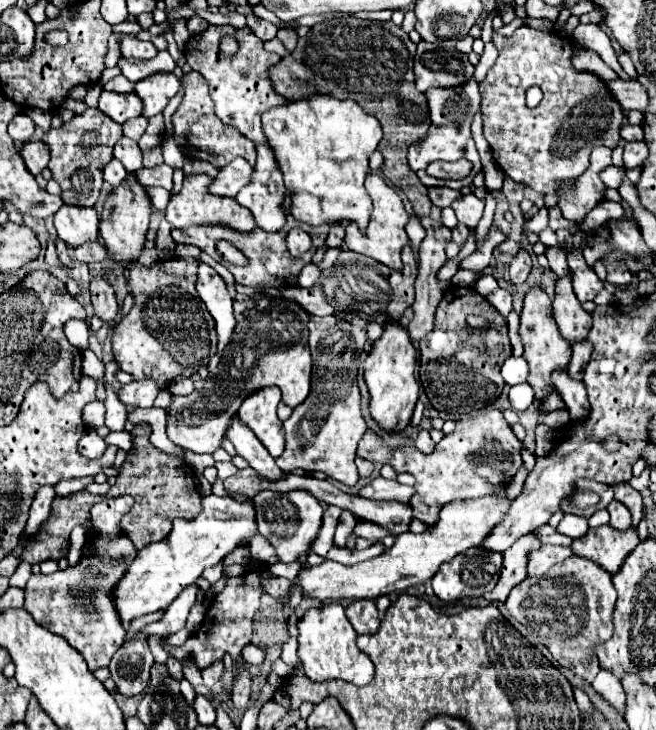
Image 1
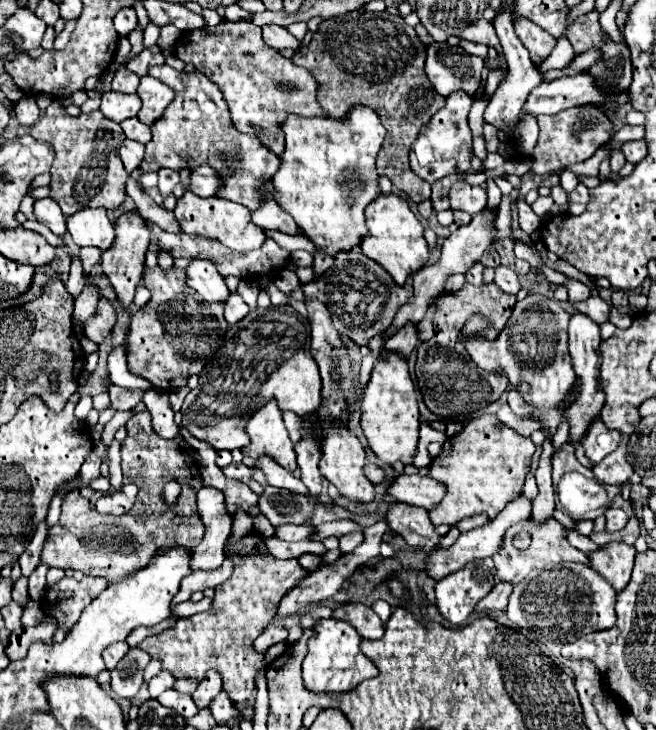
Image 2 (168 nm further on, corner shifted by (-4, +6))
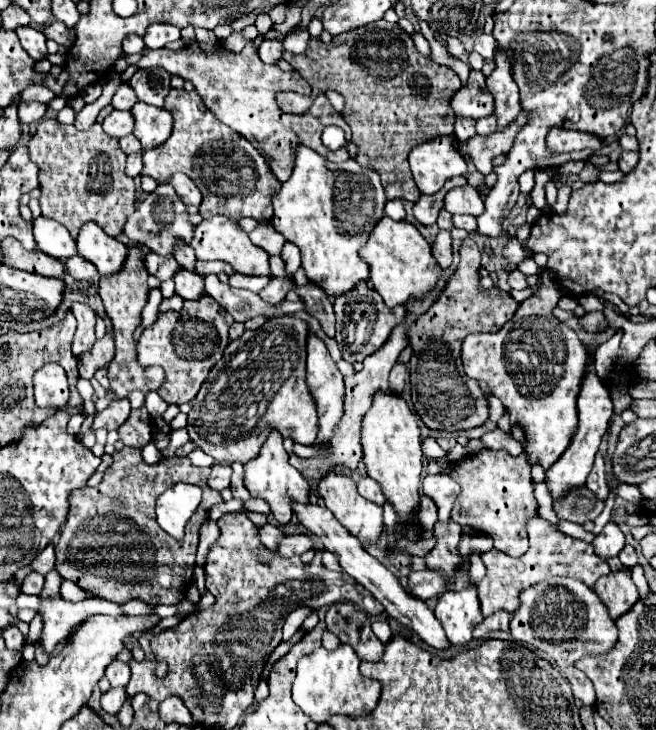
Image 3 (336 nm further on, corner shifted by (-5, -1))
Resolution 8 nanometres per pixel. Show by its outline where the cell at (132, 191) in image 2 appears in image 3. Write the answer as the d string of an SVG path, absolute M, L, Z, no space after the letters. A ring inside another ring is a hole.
M179 240L177 246L173 246L173 256L175 256L175 260L179 262L181 268L185 268L185 270L195 270L197 258L195 258L195 252L193 252L193 248L191 248L189 244L185 244L185 242Z

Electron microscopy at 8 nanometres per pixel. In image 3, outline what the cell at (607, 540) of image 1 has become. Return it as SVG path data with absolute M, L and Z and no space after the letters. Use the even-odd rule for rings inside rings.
M627 566L599 578L593 590L599 594L599 598L609 608L609 614L613 620L625 614L637 602L637 596L639 596L637 586L631 580L631 568Z

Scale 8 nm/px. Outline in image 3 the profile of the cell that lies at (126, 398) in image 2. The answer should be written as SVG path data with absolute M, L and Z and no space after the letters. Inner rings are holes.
M127 398L113 400L105 410L95 414L93 430L99 430L99 428L107 428L107 430L119 428L129 418L129 412L131 412L131 406L129 406Z

